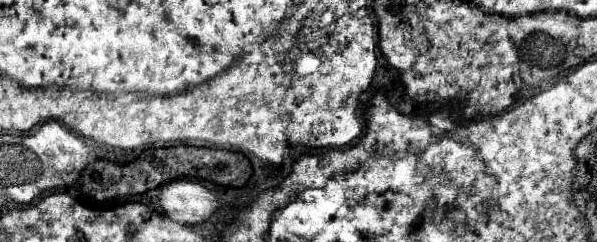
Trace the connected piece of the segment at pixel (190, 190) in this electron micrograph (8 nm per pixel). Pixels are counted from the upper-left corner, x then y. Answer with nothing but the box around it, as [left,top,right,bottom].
[159,179,217,224]

